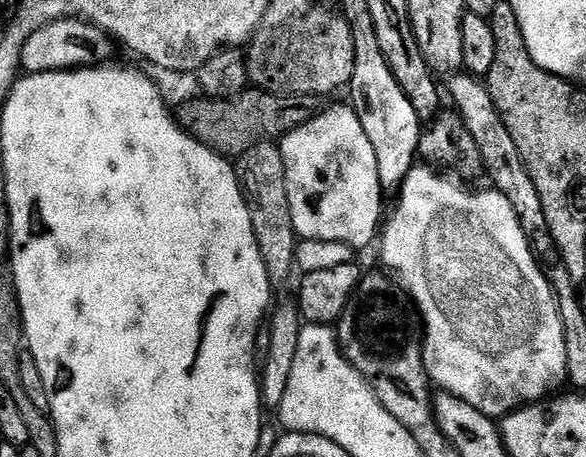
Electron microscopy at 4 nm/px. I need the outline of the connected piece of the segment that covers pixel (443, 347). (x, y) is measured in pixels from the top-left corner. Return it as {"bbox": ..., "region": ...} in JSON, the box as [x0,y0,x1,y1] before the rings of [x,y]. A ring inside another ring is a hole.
{"bbox":[378,164,568,419],"region":[[[417,164],[408,172],[398,186],[400,202],[392,213],[392,218],[385,220],[382,232],[378,237],[380,245],[380,261],[389,274],[394,275],[401,289],[412,298],[422,318],[422,340],[424,342],[424,369],[428,372],[428,380],[433,386],[439,387],[445,393],[452,393],[458,399],[470,403],[482,415],[493,419],[503,419],[513,409],[522,409],[526,405],[535,405],[537,401],[551,398],[557,392],[560,384],[568,381],[566,371],[566,339],[562,331],[562,319],[556,297],[552,293],[552,285],[548,281],[545,270],[532,253],[530,243],[518,223],[518,215],[514,207],[510,207],[510,199],[499,193],[497,189],[467,189],[440,173],[427,164]]]}

